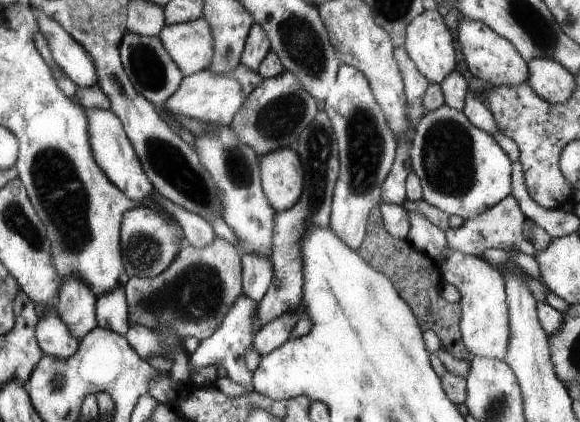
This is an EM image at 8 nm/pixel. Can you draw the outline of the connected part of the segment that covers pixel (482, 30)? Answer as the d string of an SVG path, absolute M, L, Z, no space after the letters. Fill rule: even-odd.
M460 19L456 25L458 31L458 45L462 49L462 57L468 65L468 71L482 79L484 83L490 83L492 87L516 87L528 79L528 61L522 59L514 43L494 33L486 23Z

